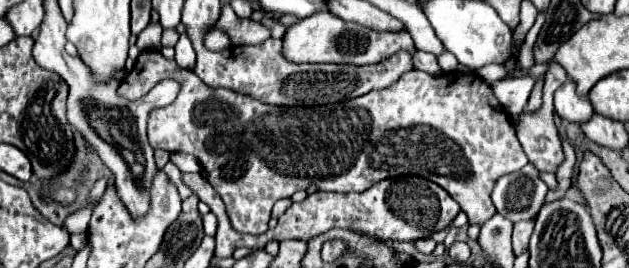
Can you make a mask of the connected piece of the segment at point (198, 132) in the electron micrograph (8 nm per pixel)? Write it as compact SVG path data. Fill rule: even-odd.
M147 50L137 56L133 70L123 78L117 92L123 98L137 100L165 78L177 80L181 90L169 106L157 108L149 114L149 142L153 148L159 146L167 152L193 154L227 206L231 226L243 234L263 234L273 204L299 190L307 190L309 186L323 184L325 192L365 192L373 182L407 174L417 174L443 186L469 216L469 224L483 226L493 214L497 214L491 200L497 178L505 172L523 168L529 162L515 136L515 128L509 124L509 114L493 96L491 86L475 74L447 72L435 78L421 70L409 70L393 82L393 86L373 90L361 98L329 106L285 108L263 104L233 90L211 88L193 70L177 66L175 60L163 58L157 50Z

